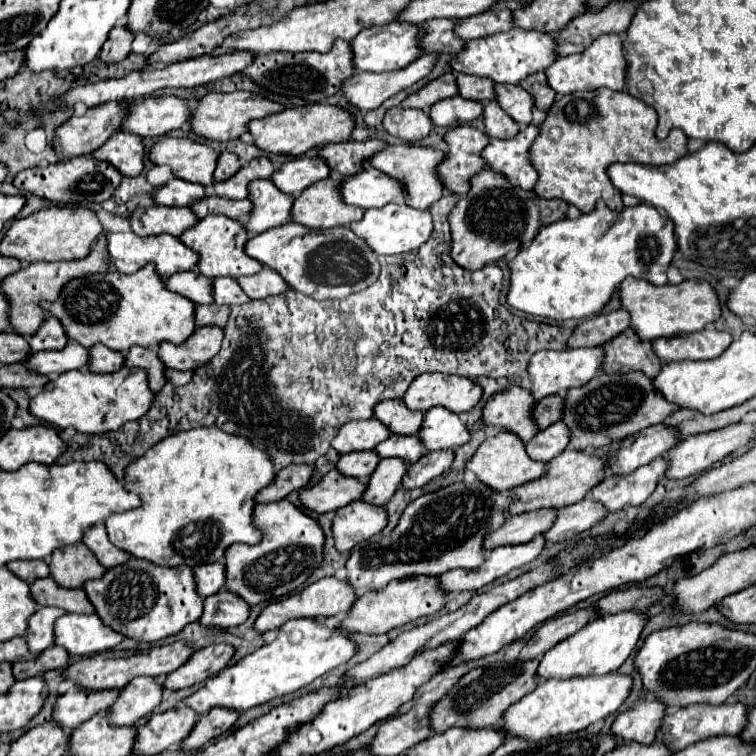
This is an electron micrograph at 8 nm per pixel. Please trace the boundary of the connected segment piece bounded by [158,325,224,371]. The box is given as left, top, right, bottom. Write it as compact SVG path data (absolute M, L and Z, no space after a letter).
M210 325L198 327L196 333L182 345L160 343L158 355L168 369L194 371L204 363L208 363L208 359L212 359L220 351L222 339L224 339L222 327L210 327Z

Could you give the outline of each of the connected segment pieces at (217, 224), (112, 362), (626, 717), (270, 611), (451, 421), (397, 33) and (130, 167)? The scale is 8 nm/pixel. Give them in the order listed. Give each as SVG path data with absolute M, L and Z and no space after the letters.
M208 215L180 235L180 241L184 241L184 245L188 245L190 249L200 253L200 261L198 261L196 269L206 277L222 277L226 273L256 275L258 271L262 271L264 265L258 263L256 259L252 259L250 255L246 255L246 251L244 251L244 245L248 239L250 239L250 235L244 229L244 225L240 221L228 219L224 215Z
M96 345L90 349L90 371L96 373L112 373L112 371L120 371L124 367L124 355L118 351L112 351L104 345Z
M644 699L636 709L624 711L612 723L612 733L624 743L640 743L652 745L656 729L664 717L664 703L656 703L656 699Z
M334 575L332 577L324 577L312 585L308 585L302 593L296 593L288 599L282 599L282 601L276 601L276 603L270 603L262 609L260 617L256 619L254 623L254 629L258 633L266 633L270 629L276 629L280 625L284 625L288 619L296 619L296 617L306 617L306 619L318 619L318 617L332 617L332 615L346 615L350 609L352 609L352 603L356 601L356 591L354 587L346 581L346 579L336 579Z
M432 407L424 415L420 439L428 451L452 449L470 441L470 431L460 417L446 407Z
M390 21L380 27L368 27L360 31L360 35L356 35L356 39L352 41L354 65L360 71L374 71L374 73L402 69L422 55L422 39L424 39L424 27L414 23Z
M126 131L114 133L92 157L112 163L122 175L136 177L144 169L144 139Z

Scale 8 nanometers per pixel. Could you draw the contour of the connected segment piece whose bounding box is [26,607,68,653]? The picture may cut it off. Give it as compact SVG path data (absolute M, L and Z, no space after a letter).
M38 607L38 611L30 617L26 641L30 651L42 653L44 649L54 645L54 623L60 619L60 615L66 615L68 611L60 611L58 607Z

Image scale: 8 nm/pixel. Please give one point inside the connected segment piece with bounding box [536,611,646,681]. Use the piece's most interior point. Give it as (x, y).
(602, 646)

